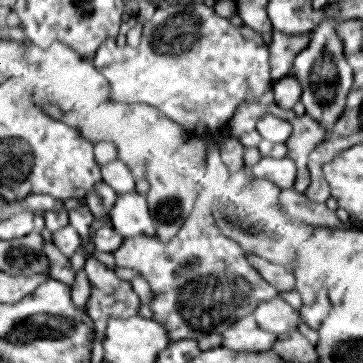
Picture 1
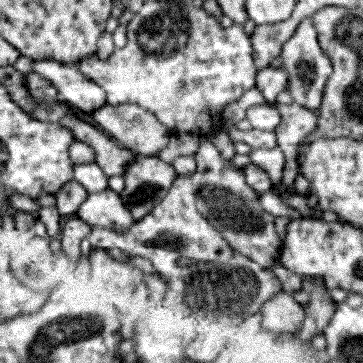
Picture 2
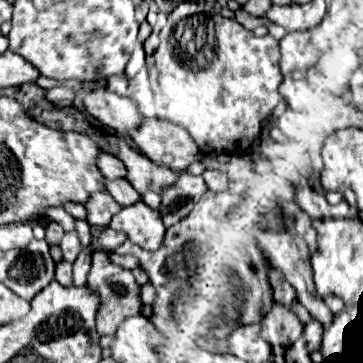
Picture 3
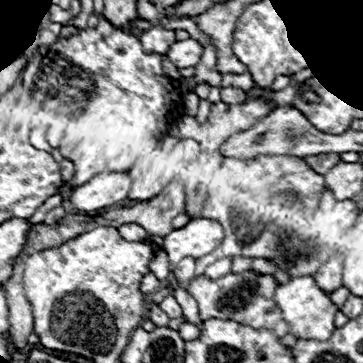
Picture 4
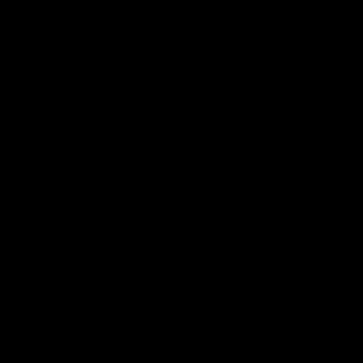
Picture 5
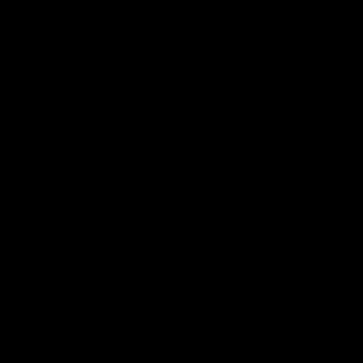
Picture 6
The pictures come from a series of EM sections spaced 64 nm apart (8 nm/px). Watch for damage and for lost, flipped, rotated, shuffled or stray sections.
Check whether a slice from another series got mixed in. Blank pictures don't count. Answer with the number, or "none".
none

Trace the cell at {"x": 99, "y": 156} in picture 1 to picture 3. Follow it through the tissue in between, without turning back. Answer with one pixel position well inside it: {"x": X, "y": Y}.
{"x": 112, "y": 168}

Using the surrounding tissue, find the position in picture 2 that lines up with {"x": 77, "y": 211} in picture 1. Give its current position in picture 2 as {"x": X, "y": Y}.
{"x": 43, "y": 206}

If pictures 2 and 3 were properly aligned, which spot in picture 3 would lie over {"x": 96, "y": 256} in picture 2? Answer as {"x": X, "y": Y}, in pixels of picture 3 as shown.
{"x": 89, "y": 259}

